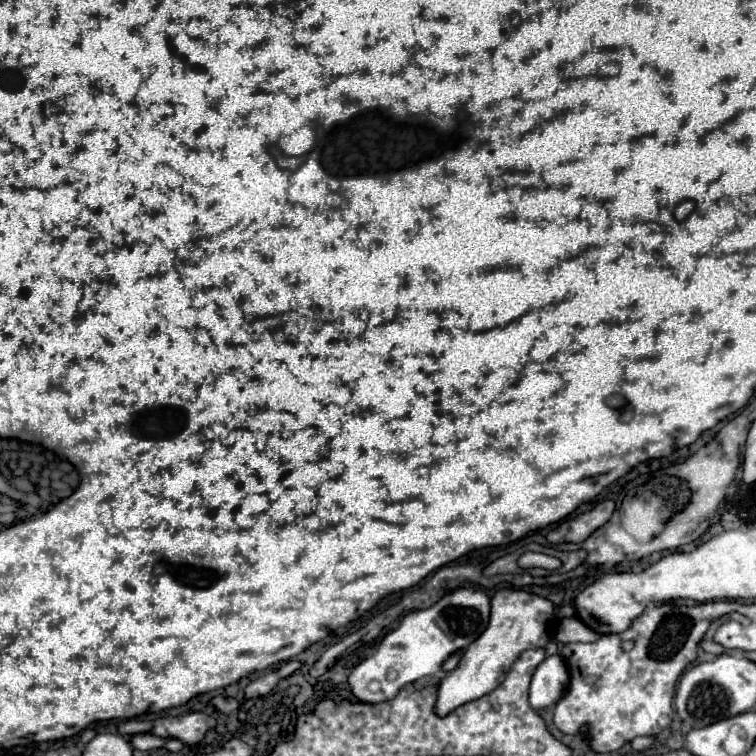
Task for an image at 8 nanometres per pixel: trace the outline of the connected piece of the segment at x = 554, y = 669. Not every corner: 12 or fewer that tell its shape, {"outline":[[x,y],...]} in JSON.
{"outline":[[559,654],[535,670],[529,702],[535,710],[553,706],[569,682]]}

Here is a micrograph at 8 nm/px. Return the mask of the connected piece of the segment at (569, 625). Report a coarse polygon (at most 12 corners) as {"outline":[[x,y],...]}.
{"outline":[[579,618],[559,622],[557,640],[595,642],[601,634],[587,628]]}

